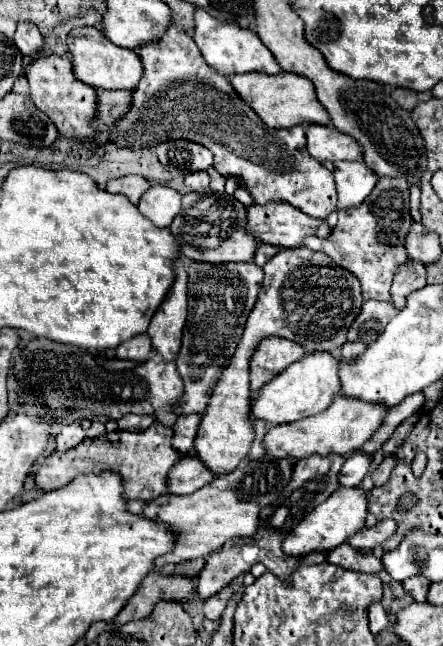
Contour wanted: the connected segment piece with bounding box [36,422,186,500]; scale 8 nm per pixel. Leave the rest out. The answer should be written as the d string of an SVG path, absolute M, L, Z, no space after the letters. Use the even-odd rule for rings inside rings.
M154 422L148 430L144 432L126 432L126 430L116 430L116 432L106 432L98 438L86 438L84 442L80 442L76 448L68 450L68 452L52 452L50 456L46 456L40 464L40 468L36 470L36 486L42 490L56 490L68 484L68 480L72 480L76 474L84 474L84 472L100 472L100 470L114 470L118 474L122 474L124 478L124 496L132 498L140 498L140 500L156 500L164 494L168 494L168 472L180 462L180 458L186 458L184 454L176 452L176 448L172 448L172 430Z

